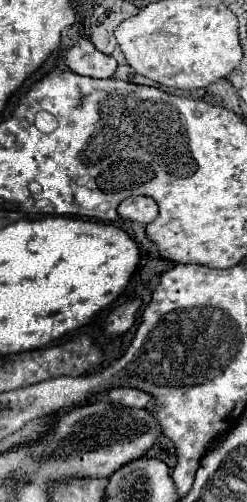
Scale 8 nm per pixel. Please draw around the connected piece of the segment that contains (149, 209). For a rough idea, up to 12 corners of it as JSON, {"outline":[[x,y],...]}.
{"outline":[[131,196],[119,204],[121,218],[149,224],[157,204],[147,196]]}

